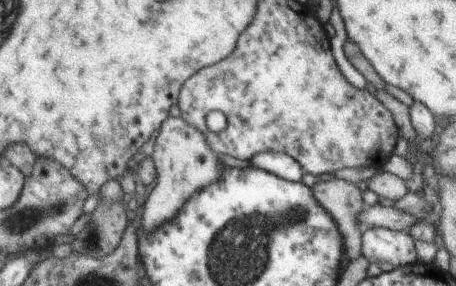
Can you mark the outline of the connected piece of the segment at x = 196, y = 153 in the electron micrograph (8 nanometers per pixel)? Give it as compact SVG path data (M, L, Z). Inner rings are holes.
M181 117L166 118L155 136L151 148L151 160L156 172L152 190L143 202L143 211L139 229L149 234L155 232L177 216L189 198L192 198L199 190L219 182L223 176L223 170L227 166L223 165L223 158L215 150L207 146L207 139L203 138L200 130L195 130L186 120Z

